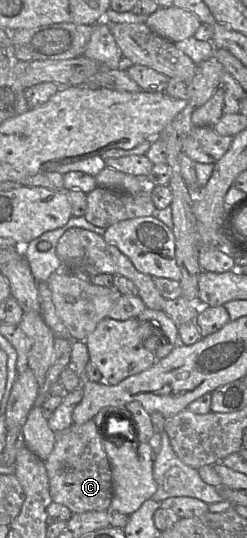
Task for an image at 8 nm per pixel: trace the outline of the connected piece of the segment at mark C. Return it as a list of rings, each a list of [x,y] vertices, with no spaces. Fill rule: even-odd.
[[[96,416],[81,425],[71,425],[55,433],[55,444],[44,460],[52,502],[67,507],[72,514],[108,511],[113,497],[112,469],[102,444],[104,427],[97,426]]]

